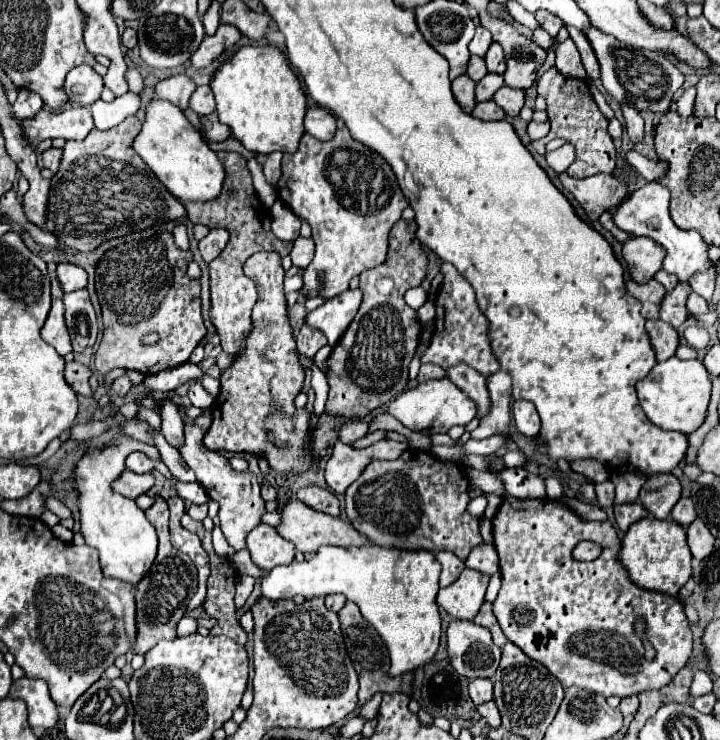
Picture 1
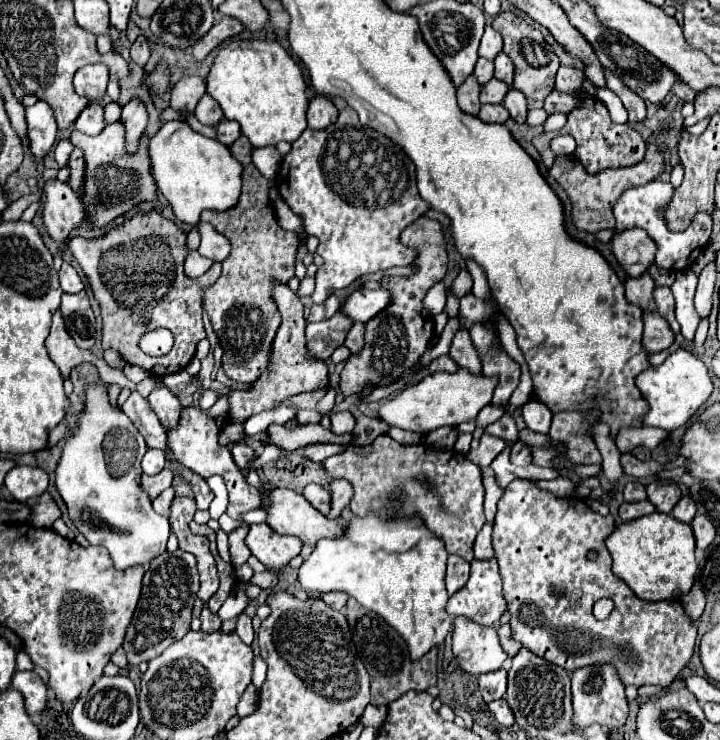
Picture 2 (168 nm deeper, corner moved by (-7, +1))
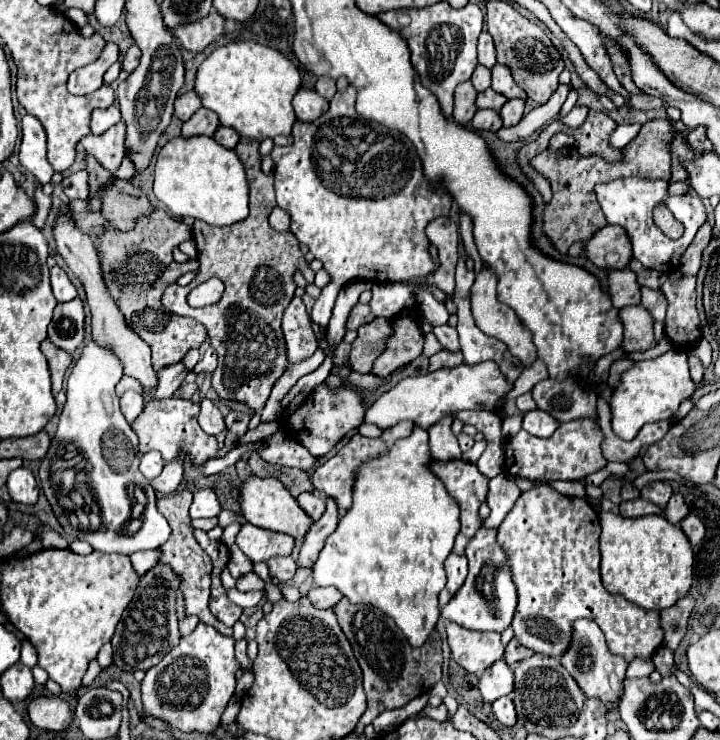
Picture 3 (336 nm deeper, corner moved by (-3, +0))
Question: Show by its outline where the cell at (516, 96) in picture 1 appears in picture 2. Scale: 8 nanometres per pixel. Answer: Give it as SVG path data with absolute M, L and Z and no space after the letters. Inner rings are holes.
M511 88L507 92L505 100L503 100L503 106L509 110L509 114L515 122L519 122L519 124L525 122L525 118L527 118L527 98L523 96L523 92Z

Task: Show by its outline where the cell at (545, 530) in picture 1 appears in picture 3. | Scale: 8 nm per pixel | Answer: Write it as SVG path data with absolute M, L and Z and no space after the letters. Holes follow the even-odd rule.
M547 485L533 487L519 495L513 509L507 513L507 517L497 529L497 543L507 555L511 577L519 595L511 629L515 633L515 639L521 645L533 649L535 653L561 657L571 645L573 623L585 617L585 619L593 619L601 627L601 631L605 633L609 651L613 655L621 655L627 663L631 663L633 659L647 661L655 655L655 651L659 651L665 637L659 611L647 611L647 609L641 609L639 605L631 605L631 601L627 601L623 595L613 595L603 587L601 575L599 575L599 561L601 561L599 533L601 533L599 515L581 497L561 495Z

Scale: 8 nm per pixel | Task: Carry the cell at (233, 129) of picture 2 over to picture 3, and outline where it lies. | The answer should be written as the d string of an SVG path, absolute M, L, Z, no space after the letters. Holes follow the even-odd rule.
M219 127L217 131L215 131L215 137L213 137L219 145L223 145L223 147L227 147L227 149L233 149L235 145L237 145L237 141L239 141L239 135L235 133L235 129L231 129L231 127Z

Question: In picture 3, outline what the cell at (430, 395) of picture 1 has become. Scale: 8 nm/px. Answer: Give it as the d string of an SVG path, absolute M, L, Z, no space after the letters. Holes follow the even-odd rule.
M495 361L479 365L459 365L453 369L439 369L421 377L407 377L393 389L383 393L365 413L367 423L375 423L381 429L389 429L399 421L413 421L421 429L429 429L443 417L453 417L465 409L495 411L495 403L511 389Z

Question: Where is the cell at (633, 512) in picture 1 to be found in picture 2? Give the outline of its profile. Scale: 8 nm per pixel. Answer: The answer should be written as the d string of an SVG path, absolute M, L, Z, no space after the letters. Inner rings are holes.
M643 500L643 502L623 502L621 508L619 508L619 516L623 522L629 522L629 520L635 520L635 518L641 518L641 516L647 516L647 514L653 514L655 512L655 506L649 502L649 500Z

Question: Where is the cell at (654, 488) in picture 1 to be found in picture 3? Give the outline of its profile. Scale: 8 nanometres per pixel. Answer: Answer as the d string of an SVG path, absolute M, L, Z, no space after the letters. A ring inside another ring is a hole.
M665 481L647 483L647 485L641 489L641 497L647 499L647 501L651 501L651 503L655 503L655 505L659 505L661 509L667 507L667 501L669 501L671 493L673 493L673 489L671 489L671 485L665 483Z

